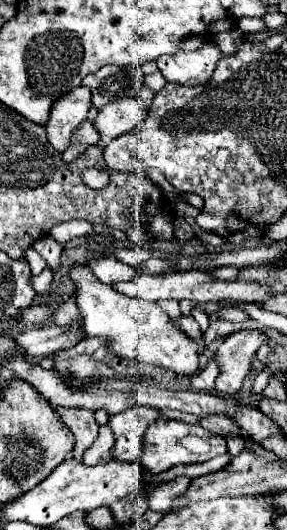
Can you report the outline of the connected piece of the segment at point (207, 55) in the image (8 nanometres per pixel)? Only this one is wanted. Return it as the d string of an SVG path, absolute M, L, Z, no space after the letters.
M207 43L197 51L177 51L177 55L161 55L157 67L167 83L205 85L209 83L221 51L215 43Z

